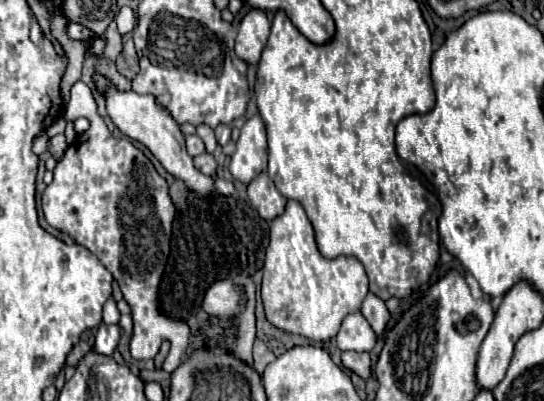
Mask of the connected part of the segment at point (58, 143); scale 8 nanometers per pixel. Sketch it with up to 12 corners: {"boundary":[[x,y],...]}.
{"boundary":[[64,134],[48,140],[48,152],[56,160],[64,156],[68,144]]}

